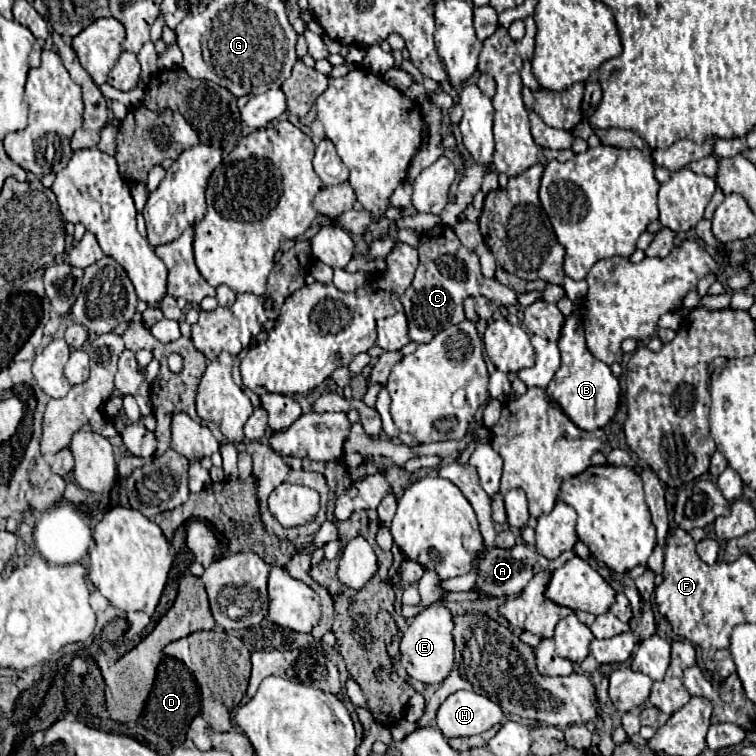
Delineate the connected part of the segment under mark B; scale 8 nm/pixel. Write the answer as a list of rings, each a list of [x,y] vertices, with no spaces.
[[[574,314],[566,318],[558,346],[562,352],[562,366],[546,388],[548,400],[552,400],[552,404],[556,404],[578,428],[588,432],[604,428],[614,418],[622,396],[618,378],[614,378],[614,374],[610,372],[610,366],[596,360],[592,352],[588,352],[586,340],[582,336],[582,320]]]

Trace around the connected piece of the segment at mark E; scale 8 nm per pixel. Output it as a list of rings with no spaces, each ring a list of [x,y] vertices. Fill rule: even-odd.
[[[430,606],[412,618],[412,624],[400,638],[400,662],[408,676],[424,684],[440,684],[454,668],[454,640],[452,614],[446,606]]]

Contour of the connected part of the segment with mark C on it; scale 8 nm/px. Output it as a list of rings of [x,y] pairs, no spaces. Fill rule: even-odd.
[[[438,224],[432,230],[424,232],[420,238],[418,254],[420,254],[420,264],[416,268],[414,280],[408,292],[402,296],[404,314],[408,318],[408,328],[410,328],[408,332],[410,340],[424,344],[424,342],[430,342],[434,334],[438,334],[446,326],[460,324],[464,320],[464,310],[462,310],[464,298],[482,294],[482,288],[502,288],[504,308],[518,304],[518,294],[514,290],[506,288],[498,280],[486,280],[482,276],[476,252],[464,248],[450,226]]]

